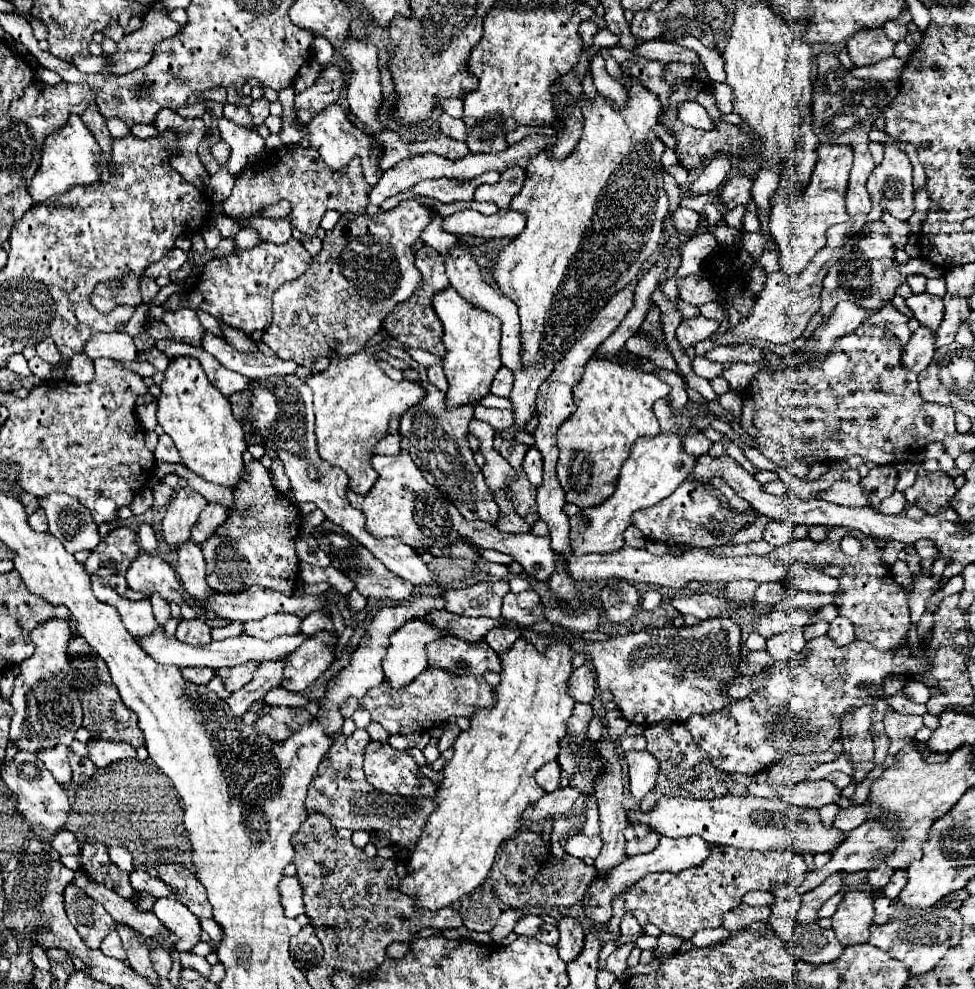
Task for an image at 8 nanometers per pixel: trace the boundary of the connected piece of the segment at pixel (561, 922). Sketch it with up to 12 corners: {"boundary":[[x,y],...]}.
{"boundary":[[570,915],[558,919],[556,945],[564,963],[582,951],[584,929]]}

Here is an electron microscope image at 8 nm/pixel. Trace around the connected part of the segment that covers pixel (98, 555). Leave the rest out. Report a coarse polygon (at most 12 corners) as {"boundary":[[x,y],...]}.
{"boundary":[[110,531],[84,567],[124,595],[126,567],[140,553],[136,531]]}

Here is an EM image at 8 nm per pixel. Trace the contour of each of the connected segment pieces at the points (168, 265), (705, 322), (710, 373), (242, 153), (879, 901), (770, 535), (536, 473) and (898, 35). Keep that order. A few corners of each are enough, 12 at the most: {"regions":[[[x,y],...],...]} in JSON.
{"regions":[[[182,249],[170,251],[150,267],[150,277],[168,275],[184,263]],[[700,315],[684,319],[676,329],[680,347],[708,339],[716,321]],[[696,357],[692,369],[704,379],[722,375],[722,365]],[[224,117],[220,137],[232,149],[228,169],[238,175],[248,157],[268,151],[254,129]],[[874,899],[874,923],[888,923],[894,915],[894,899]],[[768,523],[764,541],[774,547],[790,541],[792,523]],[[536,447],[524,455],[522,469],[528,481],[542,483],[542,455]],[[910,13],[902,19],[886,23],[884,33],[892,43],[906,39],[908,27],[898,27],[910,21]]]}

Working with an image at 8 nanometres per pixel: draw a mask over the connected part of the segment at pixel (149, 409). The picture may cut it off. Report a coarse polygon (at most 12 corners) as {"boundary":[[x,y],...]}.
{"boundary":[[156,401],[136,407],[136,415],[144,423],[146,431],[154,431]]}

